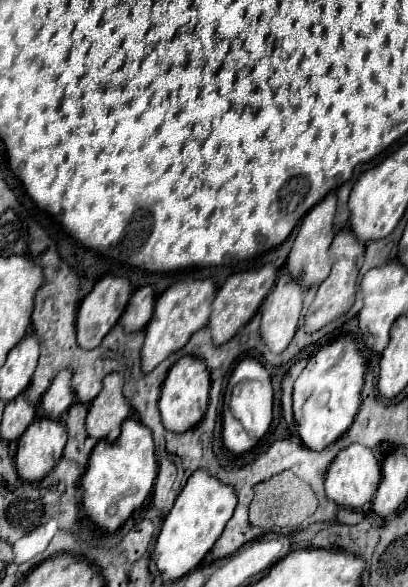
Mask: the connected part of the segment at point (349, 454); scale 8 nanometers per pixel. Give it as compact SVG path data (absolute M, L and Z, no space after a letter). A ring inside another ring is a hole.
M355 443L355 445L349 445L345 451L341 451L341 455L337 455L337 459L331 463L325 477L325 495L331 501L339 503L341 507L363 509L375 497L379 481L381 481L379 459L373 455L371 449Z

